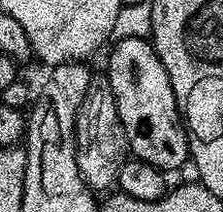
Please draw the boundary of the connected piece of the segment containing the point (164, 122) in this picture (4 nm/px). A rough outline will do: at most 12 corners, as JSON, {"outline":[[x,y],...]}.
{"outline":[[148,38],[113,43],[107,78],[132,158],[189,159],[175,93]]}

